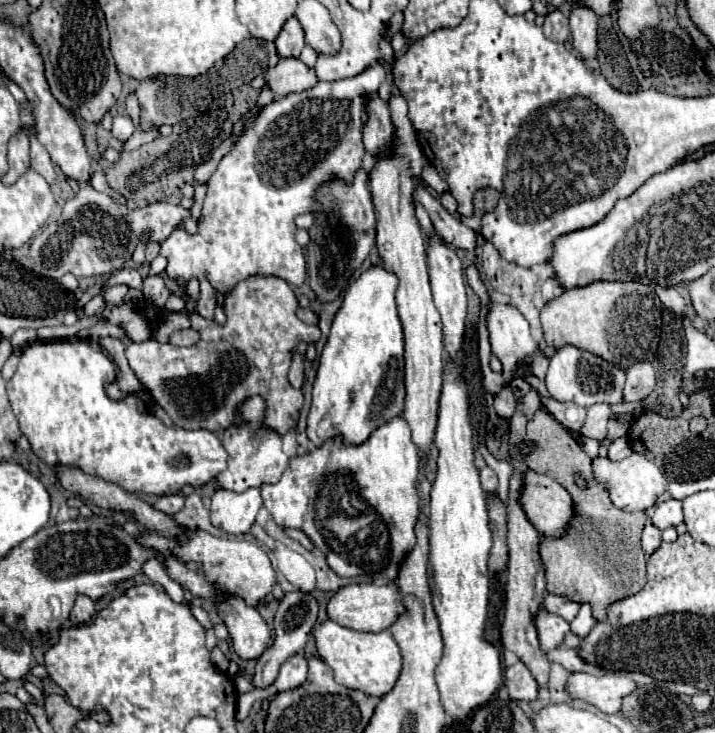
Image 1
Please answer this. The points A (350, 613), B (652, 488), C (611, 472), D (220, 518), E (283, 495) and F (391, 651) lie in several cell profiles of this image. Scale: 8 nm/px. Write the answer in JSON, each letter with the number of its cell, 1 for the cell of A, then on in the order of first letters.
{"A":1,"B":2,"C":2,"D":3,"E":4,"F":5}

